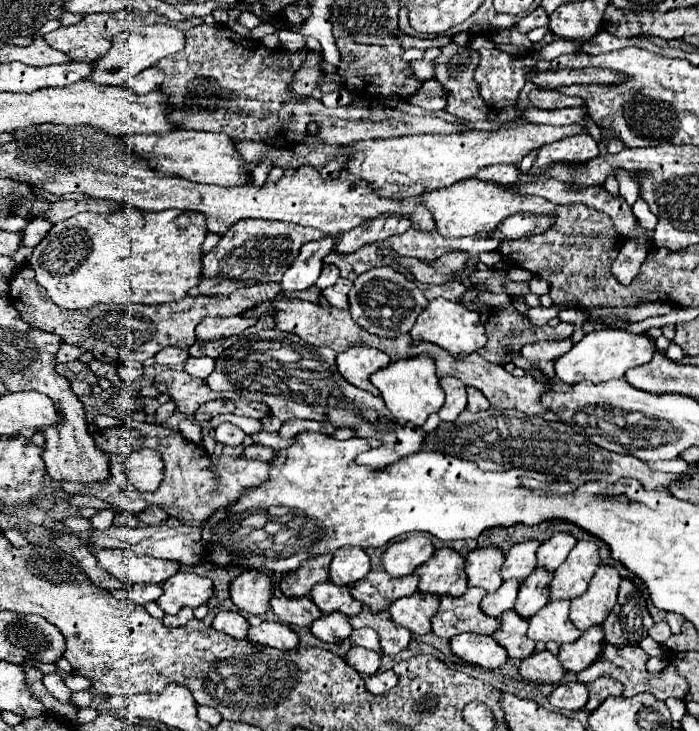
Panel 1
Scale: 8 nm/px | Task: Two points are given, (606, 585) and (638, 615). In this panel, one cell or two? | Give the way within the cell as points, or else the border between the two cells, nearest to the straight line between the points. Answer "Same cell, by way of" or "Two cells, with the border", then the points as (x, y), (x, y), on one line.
Two cells, with the border (603, 624), (604, 621), (608, 618), (610, 611), (612, 611), (614, 605), (616, 604), (618, 591), (620, 585), (622, 584), (623, 578)

